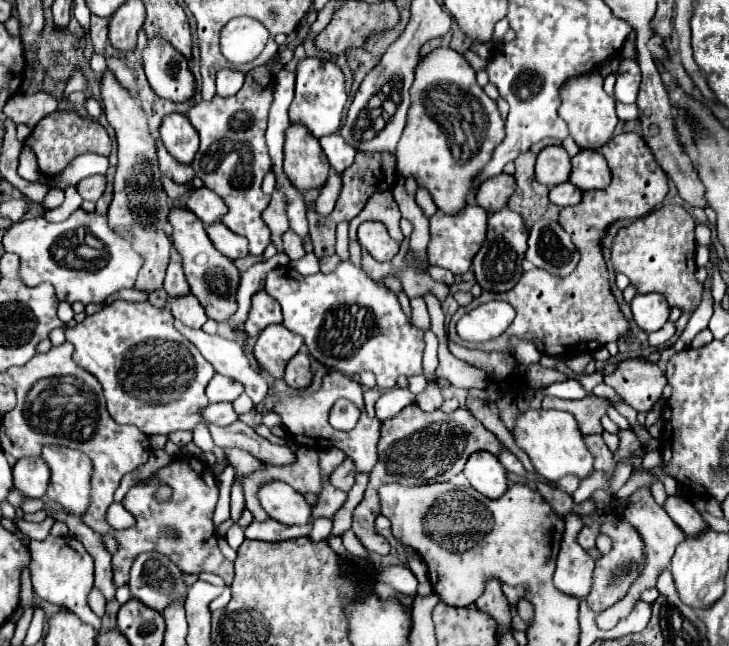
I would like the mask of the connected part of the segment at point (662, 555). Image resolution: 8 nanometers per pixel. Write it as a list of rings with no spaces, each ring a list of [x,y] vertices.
[[[647,487],[637,489],[637,491],[625,501],[625,505],[623,505],[623,517],[641,533],[641,539],[643,539],[643,543],[645,543],[645,563],[643,563],[641,575],[639,575],[637,581],[631,585],[627,597],[623,597],[617,605],[609,607],[607,611],[599,613],[597,625],[599,625],[601,629],[613,629],[619,619],[623,619],[625,615],[629,615],[629,611],[633,609],[633,605],[639,601],[641,591],[643,591],[643,589],[649,589],[649,587],[655,587],[657,575],[659,575],[665,567],[669,567],[669,561],[671,561],[671,557],[673,557],[673,553],[675,553],[675,547],[685,539],[685,533],[673,523],[673,519],[665,513],[665,509],[655,503],[655,499],[653,499],[653,495],[651,495],[651,491],[649,491]]]

